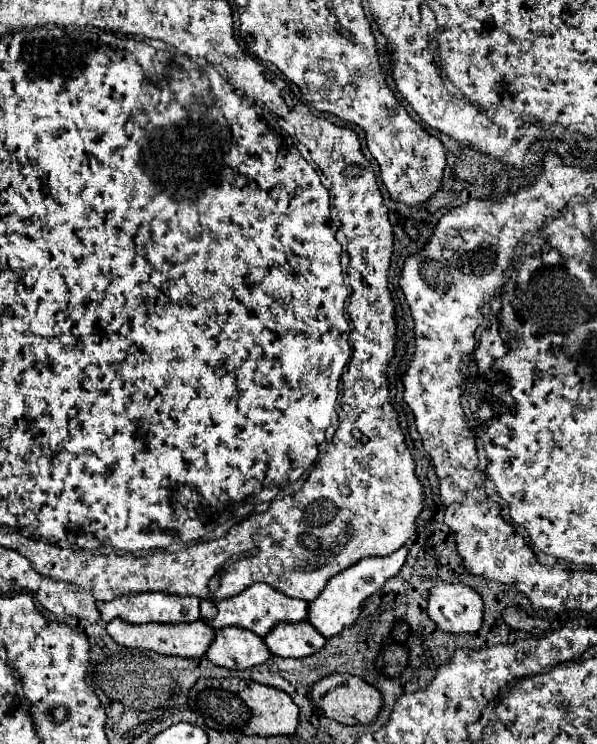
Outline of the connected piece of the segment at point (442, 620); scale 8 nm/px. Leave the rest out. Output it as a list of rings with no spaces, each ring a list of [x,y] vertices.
[[[436,583],[430,589],[428,617],[446,633],[476,633],[482,625],[482,597],[466,587]]]

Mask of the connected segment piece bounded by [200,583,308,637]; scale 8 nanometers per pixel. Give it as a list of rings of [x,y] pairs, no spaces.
[[[254,583],[252,587],[244,589],[240,595],[234,595],[224,601],[200,601],[202,621],[214,629],[224,627],[242,627],[254,631],[258,637],[266,637],[280,621],[286,623],[300,623],[308,619],[308,603],[292,597],[284,597],[284,593],[268,587],[266,583]]]

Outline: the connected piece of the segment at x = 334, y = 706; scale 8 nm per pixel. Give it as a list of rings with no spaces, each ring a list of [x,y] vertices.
[[[328,675],[312,687],[312,703],[330,719],[342,725],[368,725],[372,723],[382,707],[382,695],[376,687],[368,685],[360,677],[352,675]]]

